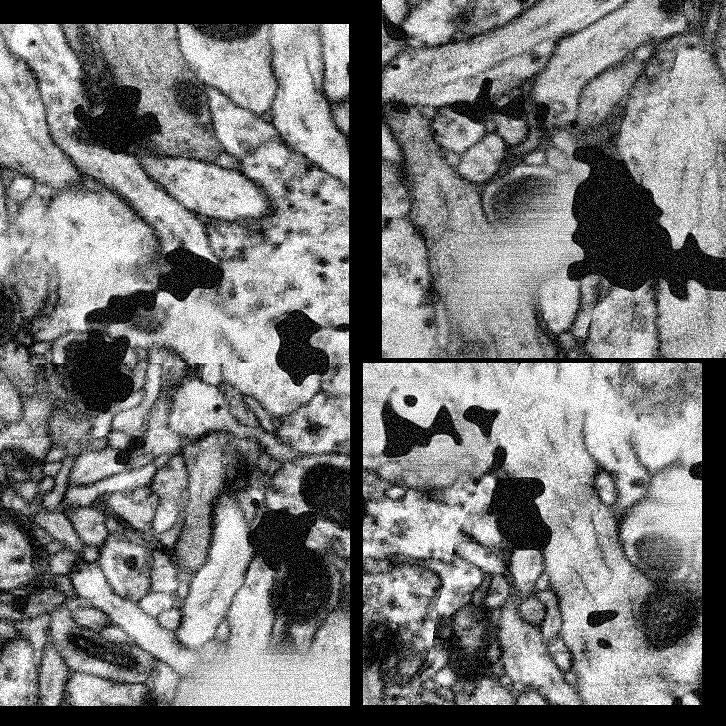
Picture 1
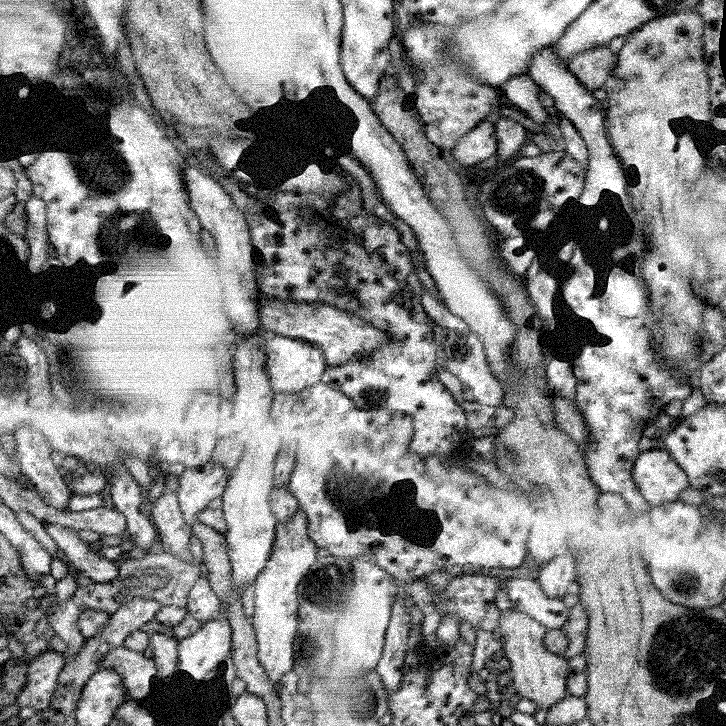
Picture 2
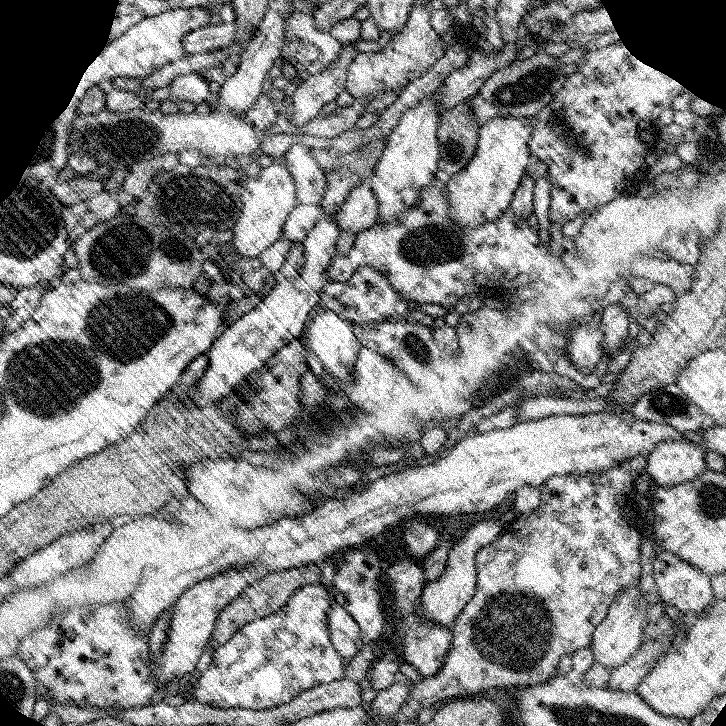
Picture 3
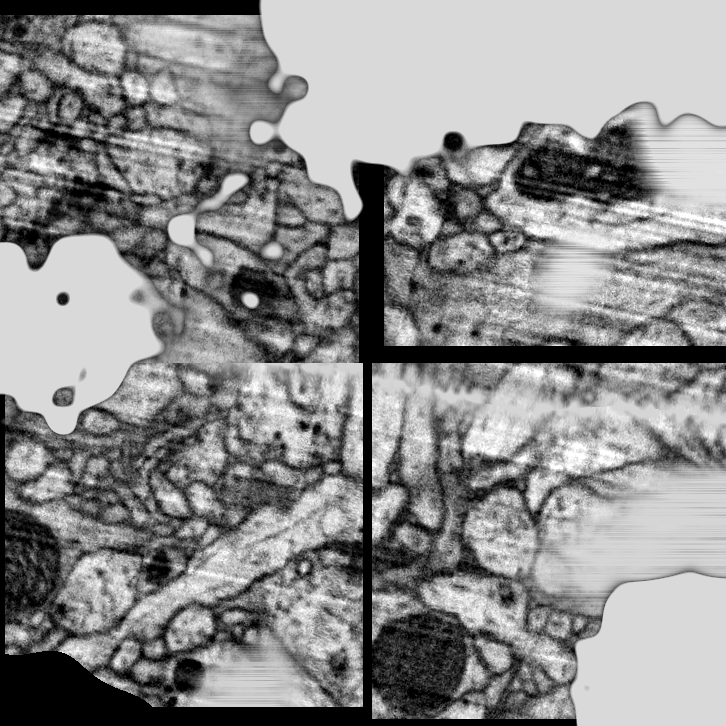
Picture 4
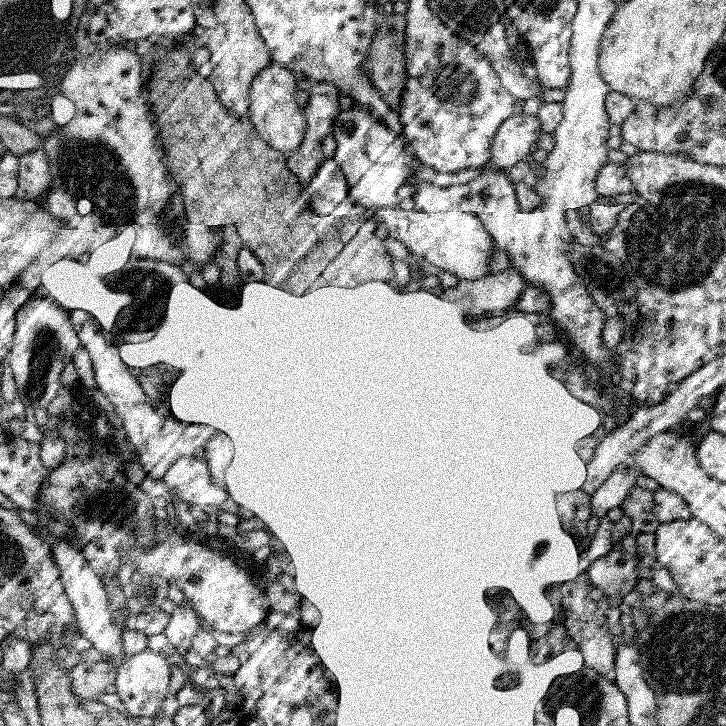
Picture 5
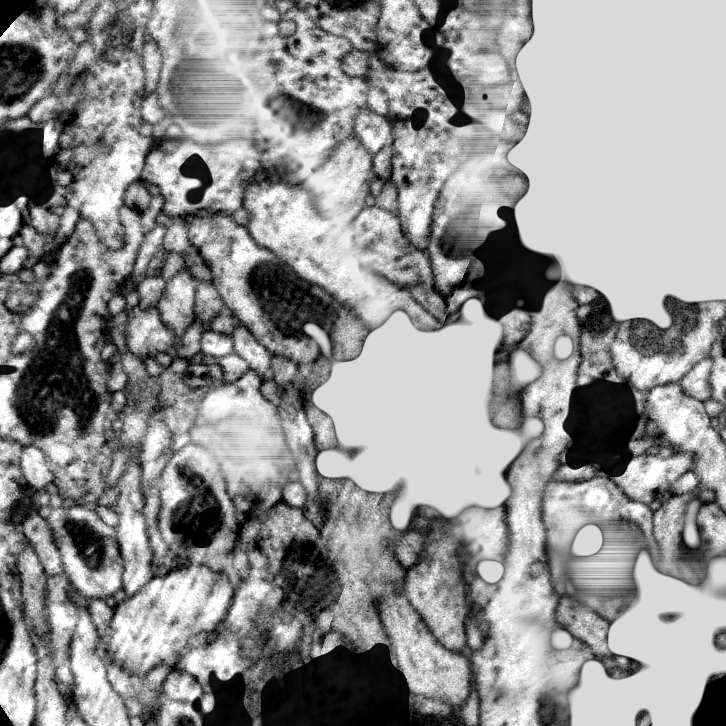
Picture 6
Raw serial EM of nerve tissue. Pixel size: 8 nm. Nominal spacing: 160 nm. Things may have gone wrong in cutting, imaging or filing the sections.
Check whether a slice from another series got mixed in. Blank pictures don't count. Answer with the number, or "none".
none

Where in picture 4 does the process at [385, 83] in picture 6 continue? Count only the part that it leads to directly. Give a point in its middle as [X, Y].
[200, 459]

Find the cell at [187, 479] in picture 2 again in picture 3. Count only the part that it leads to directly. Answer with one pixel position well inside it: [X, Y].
[310, 183]

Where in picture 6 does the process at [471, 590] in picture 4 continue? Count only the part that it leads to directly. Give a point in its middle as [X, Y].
[684, 420]

